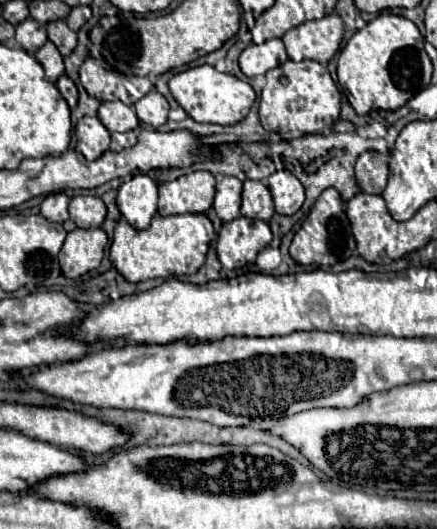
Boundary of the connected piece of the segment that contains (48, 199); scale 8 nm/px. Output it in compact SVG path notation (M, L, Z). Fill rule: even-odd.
M66 193L46 195L40 205L42 217L46 217L48 221L54 221L54 223L64 223L68 219L68 201L70 199Z

